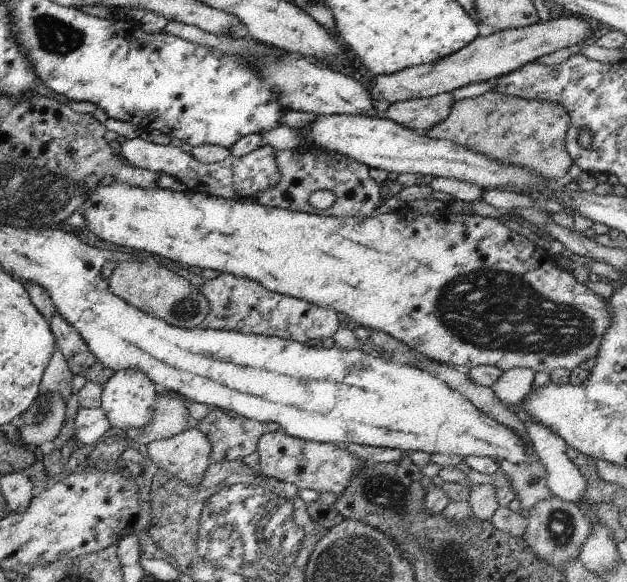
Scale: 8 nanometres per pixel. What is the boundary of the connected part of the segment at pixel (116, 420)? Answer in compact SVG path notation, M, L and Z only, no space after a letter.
M137 368L116 371L102 386L102 410L112 429L116 433L125 433L131 428L143 428L151 420L154 420L155 400L157 399L158 387L145 376L145 372Z

